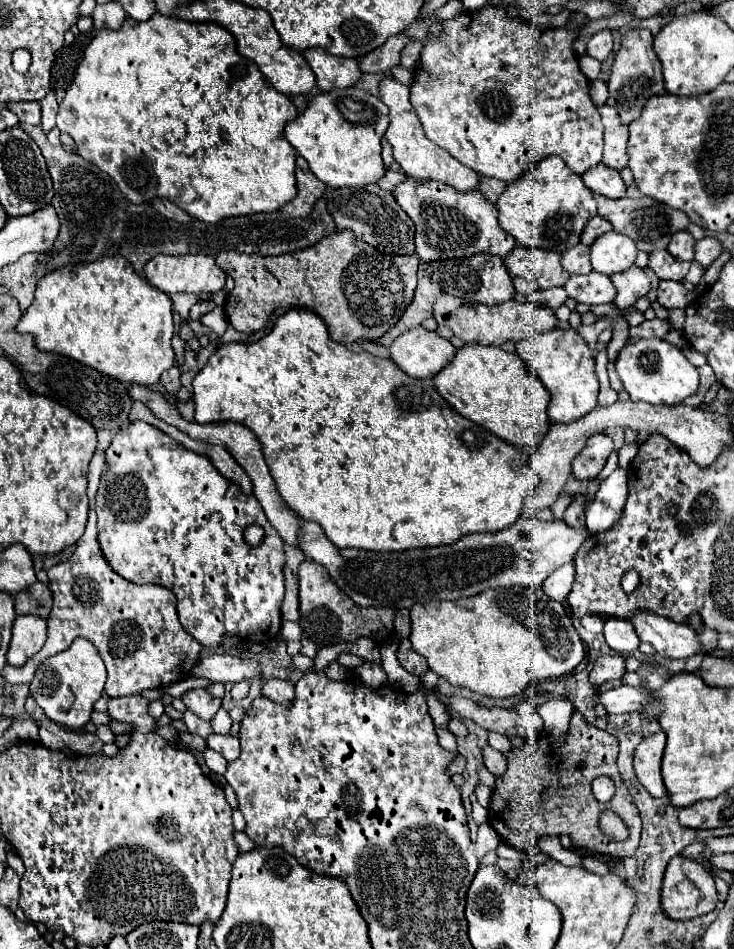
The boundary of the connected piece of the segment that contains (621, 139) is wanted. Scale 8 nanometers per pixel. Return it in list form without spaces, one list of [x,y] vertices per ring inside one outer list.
[[[610,105],[598,107],[598,113],[604,123],[604,157],[602,163],[610,169],[624,169],[628,165],[628,153],[626,153],[626,141],[628,141],[628,127],[624,127],[618,119],[616,109]]]

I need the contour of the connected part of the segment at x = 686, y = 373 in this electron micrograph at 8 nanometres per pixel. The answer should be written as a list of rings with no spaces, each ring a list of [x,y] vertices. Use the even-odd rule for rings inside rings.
[[[640,339],[622,347],[616,359],[616,371],[624,383],[632,401],[646,401],[650,405],[678,405],[686,397],[694,395],[700,377],[696,367],[684,357],[684,353],[664,339]]]

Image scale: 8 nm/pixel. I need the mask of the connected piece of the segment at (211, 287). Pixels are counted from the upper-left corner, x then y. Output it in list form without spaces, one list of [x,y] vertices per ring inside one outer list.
[[[156,255],[144,265],[146,279],[160,291],[172,295],[172,293],[216,293],[224,289],[226,275],[224,271],[214,263],[214,257],[210,255]]]

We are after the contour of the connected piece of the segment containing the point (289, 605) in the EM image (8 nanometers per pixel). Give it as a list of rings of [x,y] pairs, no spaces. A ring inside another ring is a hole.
[[[284,567],[284,579],[286,579],[286,597],[282,603],[282,619],[284,621],[298,621],[298,581],[292,575],[290,567]]]

